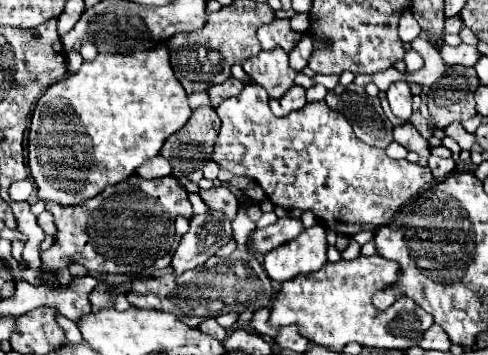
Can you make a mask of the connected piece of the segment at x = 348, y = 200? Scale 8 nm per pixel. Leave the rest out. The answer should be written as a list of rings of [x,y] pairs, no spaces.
[[[249,83],[237,97],[221,103],[217,107],[217,115],[221,119],[221,129],[215,141],[215,151],[211,157],[213,161],[235,175],[249,175],[255,179],[273,205],[283,209],[309,209],[329,229],[341,235],[353,235],[387,225],[399,207],[403,207],[411,197],[421,193],[433,181],[431,169],[427,165],[411,163],[407,159],[395,161],[387,157],[385,149],[377,149],[359,141],[351,129],[351,123],[339,111],[325,107],[325,101],[307,103],[289,117],[275,117],[269,109],[267,91],[257,83]]]

